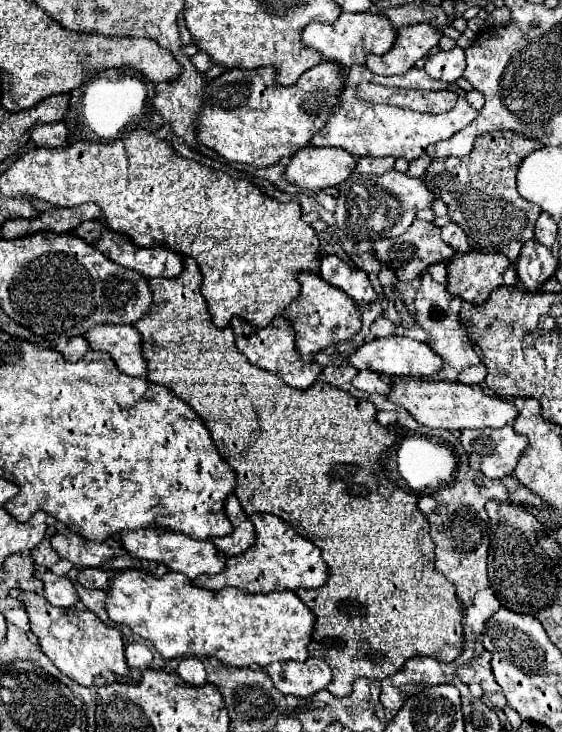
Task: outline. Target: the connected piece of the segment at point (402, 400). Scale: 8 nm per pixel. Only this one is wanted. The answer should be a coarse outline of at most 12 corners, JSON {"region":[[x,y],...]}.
{"region":[[396,381],[388,399],[428,427],[504,427],[518,407],[480,385]]}

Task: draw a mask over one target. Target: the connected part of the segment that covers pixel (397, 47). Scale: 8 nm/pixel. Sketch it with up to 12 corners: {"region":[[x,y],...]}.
{"region":[[418,23],[398,29],[392,49],[368,53],[376,75],[400,75],[438,47],[442,33]]}

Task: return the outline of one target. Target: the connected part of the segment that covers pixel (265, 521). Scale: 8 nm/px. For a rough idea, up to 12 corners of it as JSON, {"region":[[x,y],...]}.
{"region":[[252,515],[256,543],[192,583],[246,593],[316,589],[320,549],[276,515]]}

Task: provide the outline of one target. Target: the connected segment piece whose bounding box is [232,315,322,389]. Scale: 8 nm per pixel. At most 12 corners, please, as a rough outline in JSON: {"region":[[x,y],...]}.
{"region":[[284,317],[256,329],[232,319],[248,361],[308,389],[322,367],[306,363]]}

